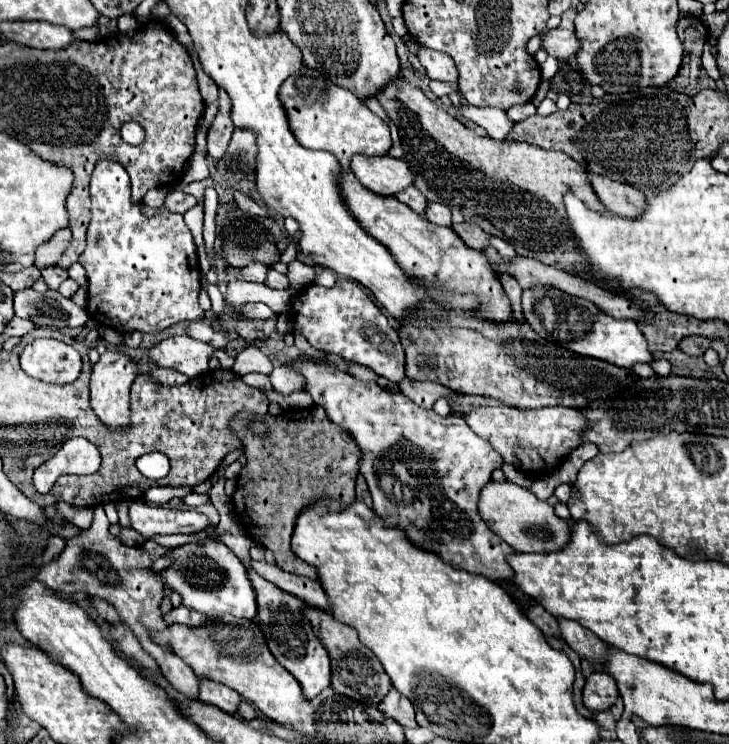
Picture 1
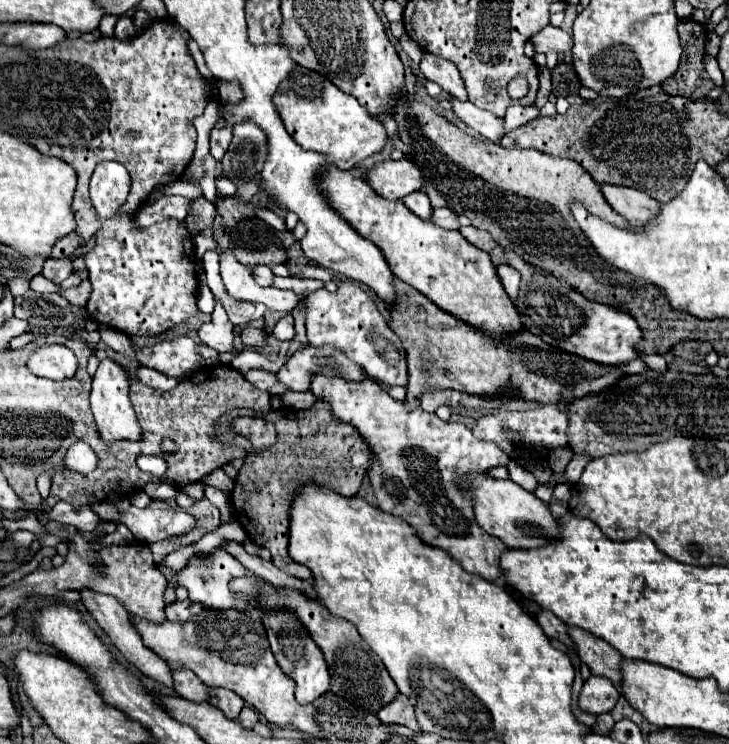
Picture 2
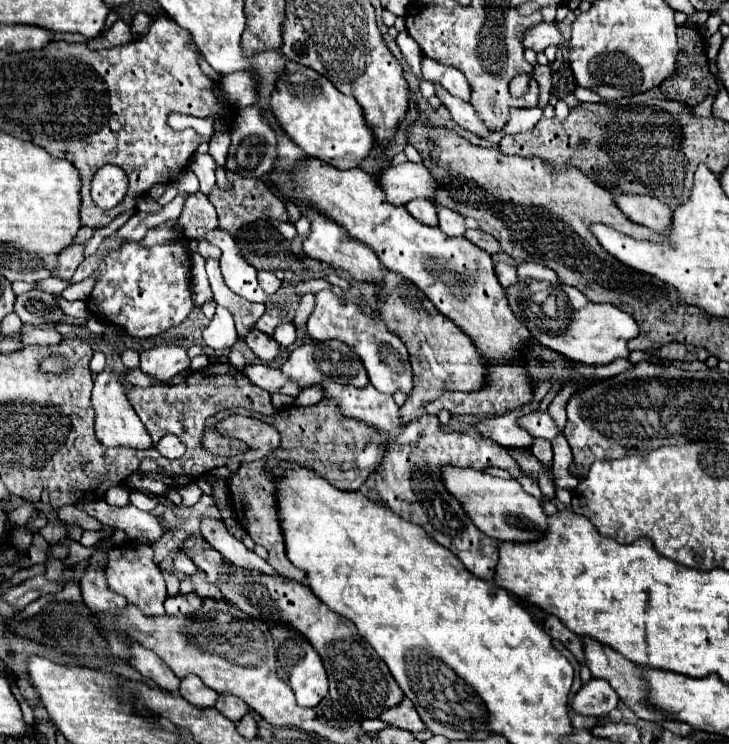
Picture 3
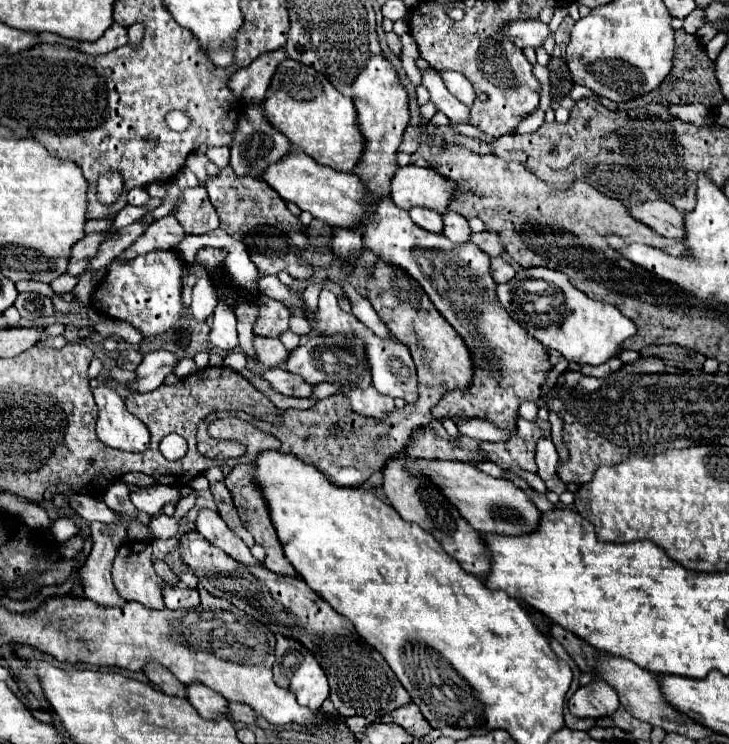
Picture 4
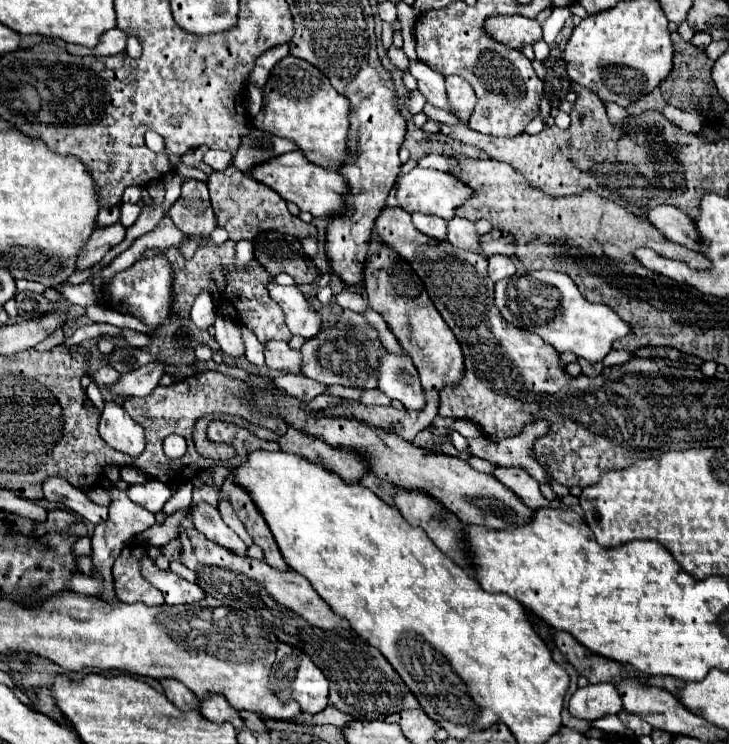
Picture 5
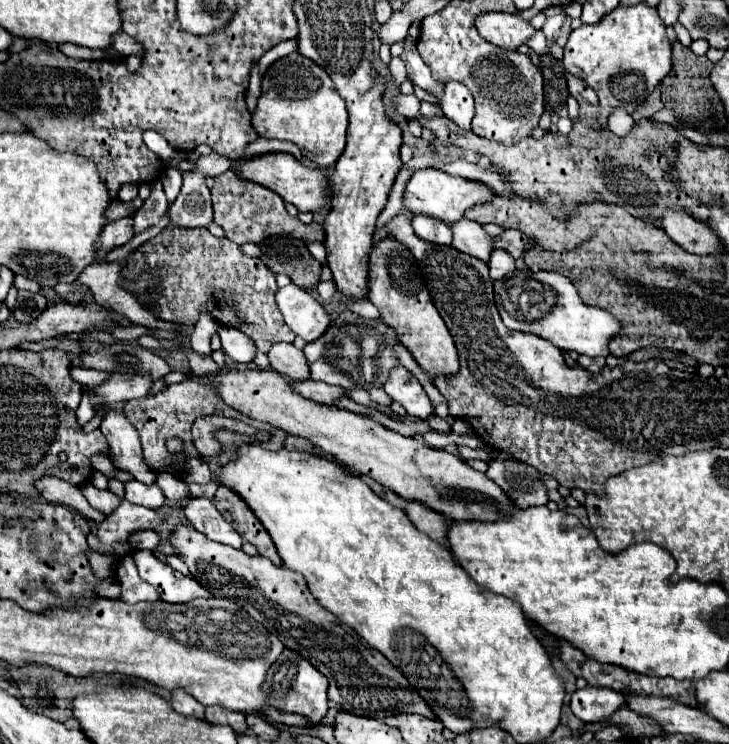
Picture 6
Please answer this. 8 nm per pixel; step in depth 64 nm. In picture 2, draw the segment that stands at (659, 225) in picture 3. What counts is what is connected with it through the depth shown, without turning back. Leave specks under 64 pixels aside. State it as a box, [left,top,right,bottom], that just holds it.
[598,184,658,226]

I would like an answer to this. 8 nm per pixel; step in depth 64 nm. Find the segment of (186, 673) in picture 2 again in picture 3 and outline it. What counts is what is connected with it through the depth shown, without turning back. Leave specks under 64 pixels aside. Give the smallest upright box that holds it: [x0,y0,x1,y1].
[178,674,218,708]

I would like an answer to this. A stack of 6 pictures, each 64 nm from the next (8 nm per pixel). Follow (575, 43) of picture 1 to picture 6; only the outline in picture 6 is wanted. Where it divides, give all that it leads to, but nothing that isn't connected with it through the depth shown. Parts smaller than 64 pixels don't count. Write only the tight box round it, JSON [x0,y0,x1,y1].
[476,12,538,50]

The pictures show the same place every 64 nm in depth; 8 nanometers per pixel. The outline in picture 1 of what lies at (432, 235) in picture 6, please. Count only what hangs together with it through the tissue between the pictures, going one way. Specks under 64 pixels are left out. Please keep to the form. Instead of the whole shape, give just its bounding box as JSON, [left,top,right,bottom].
[394,186,428,214]

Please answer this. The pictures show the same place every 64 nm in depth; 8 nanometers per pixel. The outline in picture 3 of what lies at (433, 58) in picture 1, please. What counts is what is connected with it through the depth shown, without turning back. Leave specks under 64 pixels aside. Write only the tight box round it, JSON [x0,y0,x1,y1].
[422,58,470,100]

